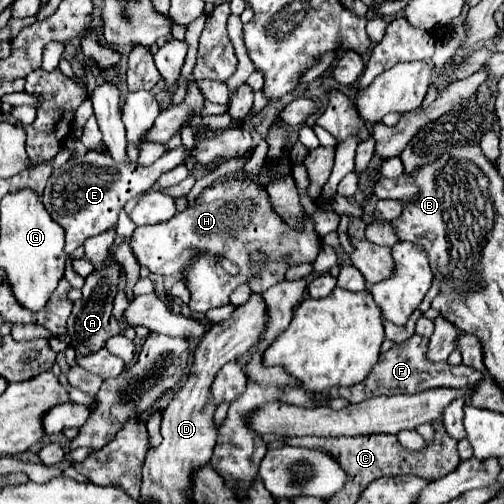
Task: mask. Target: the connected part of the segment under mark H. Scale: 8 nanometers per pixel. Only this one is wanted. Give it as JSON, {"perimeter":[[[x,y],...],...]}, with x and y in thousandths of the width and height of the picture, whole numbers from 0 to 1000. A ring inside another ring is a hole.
{"perimeter":[[[446,353],[431,365],[411,369],[379,409],[371,409],[363,421],[347,425],[339,437],[319,440],[319,444],[300,444],[300,448],[276,448],[260,468],[260,488],[264,500],[276,516],[280,528],[296,532],[296,540],[304,544],[355,544],[359,536],[367,540],[367,560],[371,571],[379,579],[379,595],[375,595],[375,611],[379,619],[395,619],[407,623],[419,611],[454,603],[454,587],[458,579],[478,567],[490,563],[498,544],[498,500],[522,500],[530,492],[530,508],[542,508],[546,516],[569,516],[573,528],[589,528],[589,524],[621,524],[633,492],[637,492],[637,472],[625,456],[625,440],[621,433],[601,421],[601,452],[581,452],[565,440],[565,433],[546,421],[530,377],[510,365],[510,357],[486,357],[486,353]],[[431,508],[454,512],[458,520],[466,520],[474,528],[474,548],[454,548],[446,544],[442,528],[427,516]]]}

